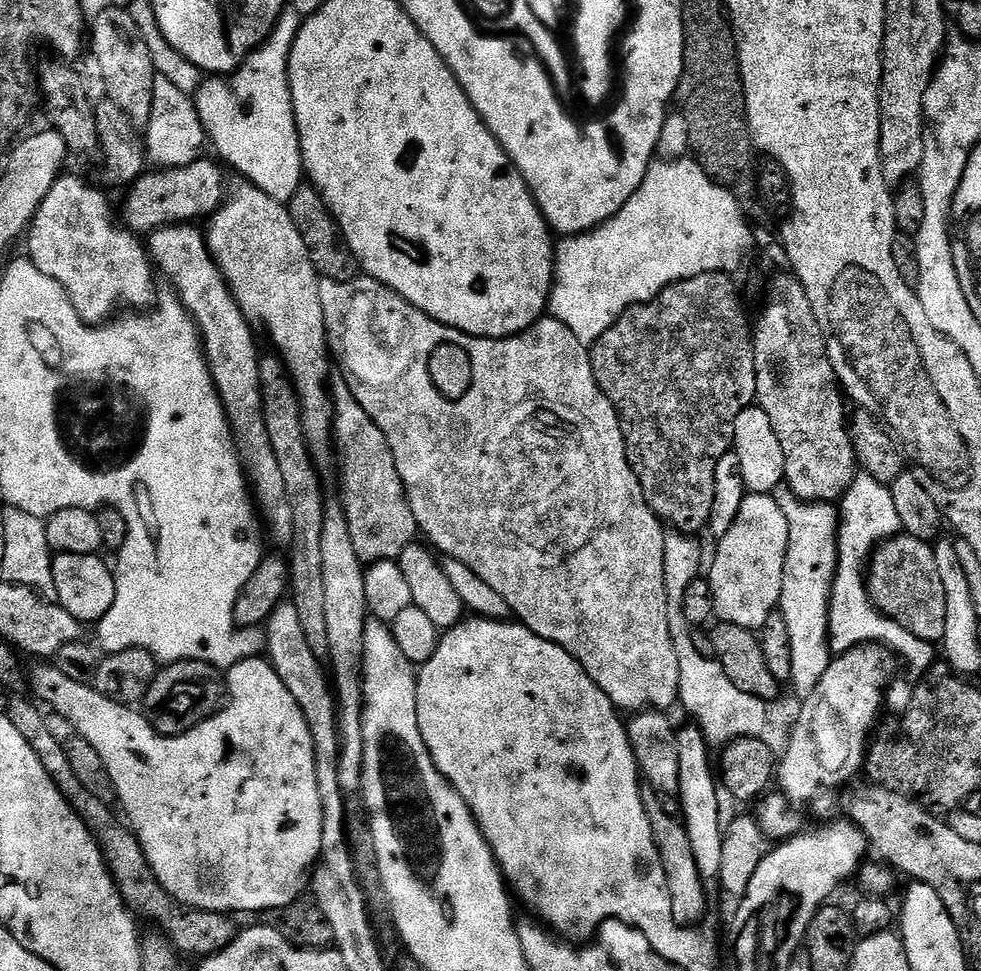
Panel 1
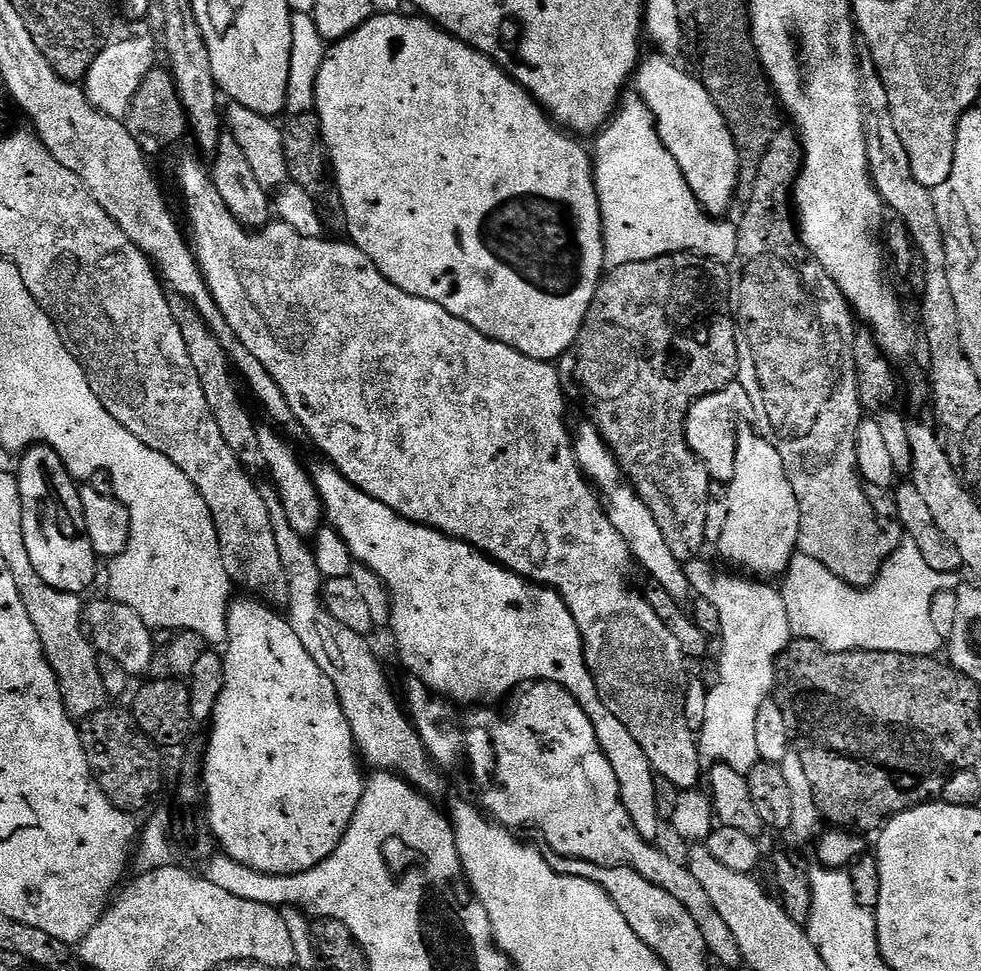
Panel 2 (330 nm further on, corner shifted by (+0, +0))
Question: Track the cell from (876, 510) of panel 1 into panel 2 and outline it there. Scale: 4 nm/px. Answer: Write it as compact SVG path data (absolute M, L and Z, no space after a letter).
M905 539L880 567L876 581L868 588L850 586L842 582L842 578L830 574L822 562L797 554L788 563L788 570L782 577L782 591L786 602L786 618L790 618L790 630L797 640L818 642L818 646L828 652L893 652L935 657L939 648L941 651L942 637L938 630L934 630L930 602L939 592L951 592L961 582L961 577L955 572L939 572L931 568L922 559L918 546L914 546L912 540Z

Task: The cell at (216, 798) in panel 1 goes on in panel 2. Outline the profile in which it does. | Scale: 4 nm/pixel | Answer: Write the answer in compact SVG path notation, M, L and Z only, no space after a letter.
M240 598L233 599L228 606L228 638L222 648L222 655L224 657L224 689L218 698L218 704L212 715L210 721L210 729L212 733L206 736L206 751L204 754L204 771L202 773L204 778L204 795L206 797L206 811L208 814L208 824L212 828L212 835L215 843L218 845L219 851L223 855L228 856L231 860L242 862L242 866L250 866L255 872L265 872L266 874L274 874L275 876L294 876L298 872L305 872L310 870L316 864L322 863L330 854L334 854L334 850L340 844L340 839L346 834L346 830L350 826L350 822L354 818L354 814L358 810L358 802L364 793L365 777L360 776L360 768L362 769L361 761L358 759L356 750L356 743L352 737L350 730L350 722L346 722L346 714L340 705L338 694L334 690L334 682L330 682L330 678L326 678L326 674L322 674L322 670L318 670L318 662L314 662L314 658L310 658L310 653L306 651L306 646L302 646L302 638L298 638L298 634L294 634L291 623L283 615L280 616L275 607L269 606L255 598L244 598L248 600L240 600Z

